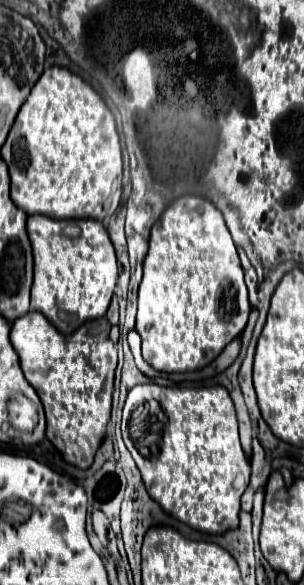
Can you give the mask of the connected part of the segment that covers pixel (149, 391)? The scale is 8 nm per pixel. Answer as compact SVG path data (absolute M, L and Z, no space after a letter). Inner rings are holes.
M158 383L134 385L124 403L122 439L142 473L148 495L160 503L166 513L198 531L214 535L238 525L240 497L250 479L250 461L240 445L234 403L222 385L196 389L164 387Z

